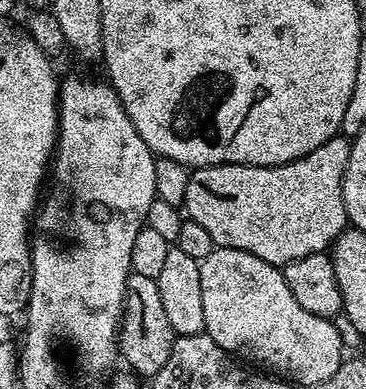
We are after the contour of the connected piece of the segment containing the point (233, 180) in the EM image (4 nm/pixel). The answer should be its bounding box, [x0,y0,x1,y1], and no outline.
[185,135,350,267]

